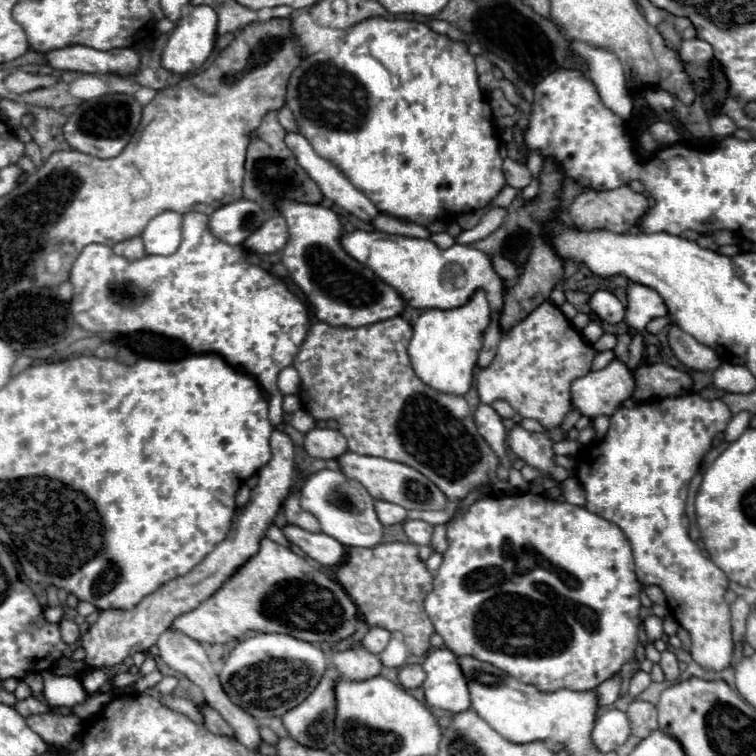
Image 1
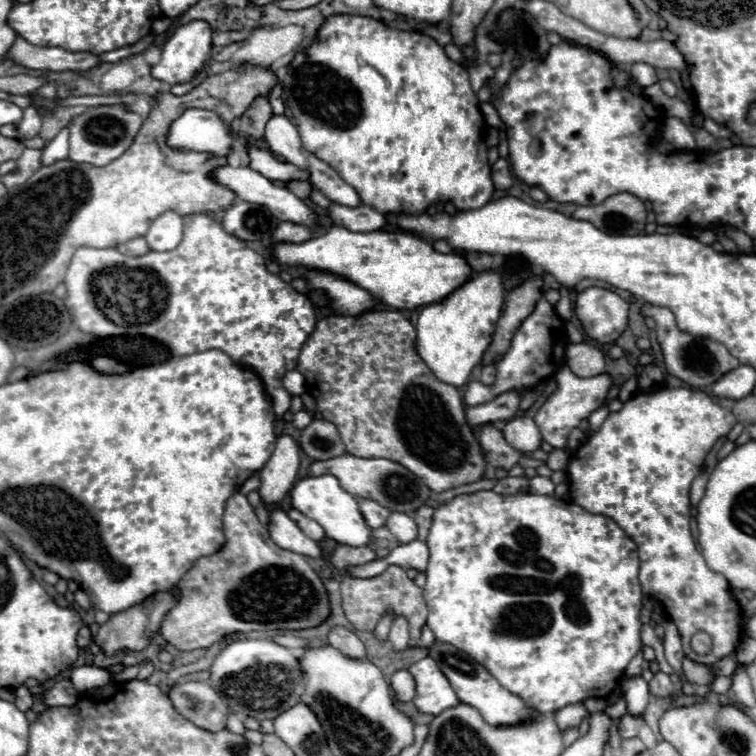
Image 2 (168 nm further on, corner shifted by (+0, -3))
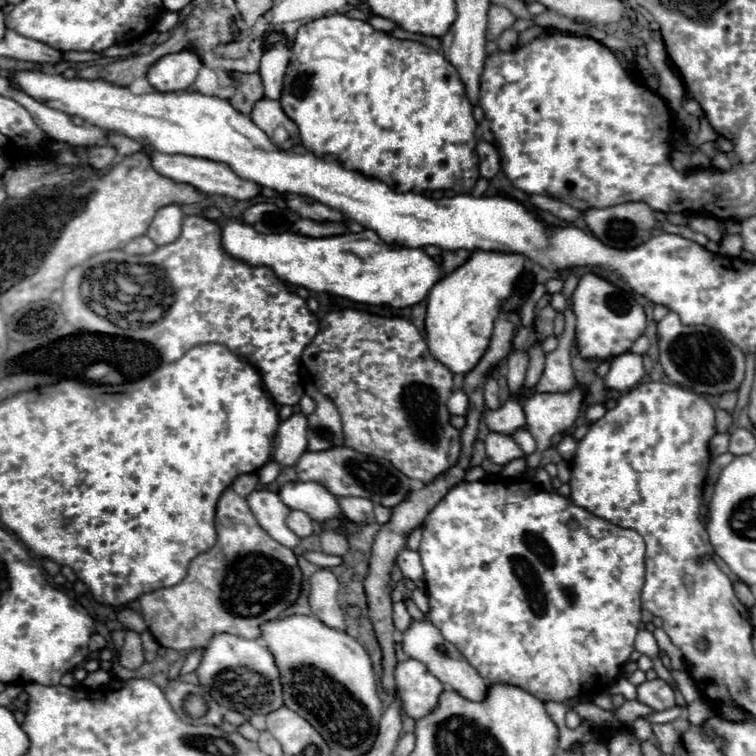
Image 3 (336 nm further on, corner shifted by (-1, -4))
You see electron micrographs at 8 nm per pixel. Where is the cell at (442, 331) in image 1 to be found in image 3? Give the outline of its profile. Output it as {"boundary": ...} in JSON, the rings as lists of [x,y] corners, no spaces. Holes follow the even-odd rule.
{"boundary":[[[475,250],[469,262],[439,280],[427,296],[425,340],[431,356],[453,374],[467,374],[481,360],[489,346],[495,318],[503,300],[511,294],[513,282],[523,270],[525,256]]]}

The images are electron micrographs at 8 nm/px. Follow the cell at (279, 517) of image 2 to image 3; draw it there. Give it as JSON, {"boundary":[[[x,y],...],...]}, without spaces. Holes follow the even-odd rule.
{"boundary":[[[255,490],[247,496],[249,508],[253,510],[259,526],[279,544],[287,546],[287,548],[295,548],[299,546],[301,538],[289,530],[287,522],[287,514],[291,512],[281,498],[275,492],[269,490]]]}

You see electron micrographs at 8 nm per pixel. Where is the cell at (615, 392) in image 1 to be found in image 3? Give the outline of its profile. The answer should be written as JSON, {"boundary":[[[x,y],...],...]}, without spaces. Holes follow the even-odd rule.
{"boundary":[[[577,384],[575,388],[567,390],[567,392],[555,392],[555,394],[531,394],[525,398],[523,402],[523,410],[525,410],[525,416],[527,416],[527,426],[529,426],[529,432],[531,436],[537,440],[537,456],[535,460],[539,458],[539,454],[549,448],[551,444],[551,438],[555,434],[561,434],[565,430],[569,430],[575,420],[579,418],[579,402],[583,402],[583,398],[587,396],[587,388],[583,384]]]}

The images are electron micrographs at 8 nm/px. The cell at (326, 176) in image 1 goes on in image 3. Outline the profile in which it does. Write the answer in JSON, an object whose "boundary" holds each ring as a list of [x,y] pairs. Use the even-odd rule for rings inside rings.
{"boundary":[[[259,100],[259,104],[255,104],[253,112],[251,112],[251,120],[273,140],[273,132],[275,128],[285,128],[287,132],[297,132],[297,126],[285,116],[285,112],[281,110],[281,104],[275,100]]]}

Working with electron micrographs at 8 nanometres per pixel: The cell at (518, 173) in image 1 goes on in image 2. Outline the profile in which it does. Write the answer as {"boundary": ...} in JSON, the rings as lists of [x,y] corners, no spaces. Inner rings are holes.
{"boundary":[[[498,159],[492,165],[492,181],[496,189],[508,189],[512,185],[512,175],[510,175],[510,165],[506,159]]]}

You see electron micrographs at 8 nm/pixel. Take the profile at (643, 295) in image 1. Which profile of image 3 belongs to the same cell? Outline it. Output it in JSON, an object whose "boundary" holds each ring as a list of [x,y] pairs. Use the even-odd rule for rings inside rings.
{"boundary":[[[669,312],[657,324],[659,336],[659,356],[661,366],[667,378],[679,386],[695,388],[697,394],[723,394],[729,390],[737,390],[745,376],[745,354],[735,348],[729,340],[723,344],[723,336],[709,328],[709,350],[707,350],[707,326],[683,326],[675,312]],[[709,358],[709,366],[707,364]],[[701,364],[701,366],[699,366]]]}

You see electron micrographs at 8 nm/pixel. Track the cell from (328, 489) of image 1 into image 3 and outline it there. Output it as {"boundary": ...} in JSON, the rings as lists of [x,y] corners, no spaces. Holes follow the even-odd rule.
{"boundary":[[[287,482],[279,490],[279,496],[291,510],[301,510],[319,524],[345,520],[339,498],[319,482]]]}

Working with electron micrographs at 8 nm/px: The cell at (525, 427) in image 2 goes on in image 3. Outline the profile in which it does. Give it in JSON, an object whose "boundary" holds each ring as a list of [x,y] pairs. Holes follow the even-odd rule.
{"boundary":[[[507,400],[501,408],[487,412],[487,426],[491,432],[501,432],[507,436],[513,436],[517,430],[527,430],[525,412],[519,402]]]}

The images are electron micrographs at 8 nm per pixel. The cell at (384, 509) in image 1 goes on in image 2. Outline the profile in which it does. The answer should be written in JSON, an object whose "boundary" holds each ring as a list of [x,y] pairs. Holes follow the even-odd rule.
{"boundary":[[[360,499],[358,503],[360,503],[362,517],[366,519],[366,525],[370,529],[378,529],[378,527],[382,527],[386,523],[386,519],[390,515],[390,511],[386,507],[382,507],[380,503],[374,503],[370,499]]]}

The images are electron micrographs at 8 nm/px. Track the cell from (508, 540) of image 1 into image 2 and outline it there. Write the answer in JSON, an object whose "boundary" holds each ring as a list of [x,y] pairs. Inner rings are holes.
{"boundary":[[[478,491],[470,495],[456,495],[448,503],[434,509],[432,525],[428,531],[426,545],[430,549],[430,559],[426,567],[426,585],[424,599],[428,605],[428,627],[434,631],[436,639],[466,651],[472,659],[482,663],[502,687],[510,693],[518,695],[528,707],[540,713],[554,713],[566,705],[580,703],[588,699],[590,693],[598,693],[600,697],[608,697],[608,693],[622,681],[624,669],[630,659],[640,651],[640,607],[642,607],[642,591],[638,583],[638,551],[636,543],[608,517],[588,513],[578,507],[574,501],[564,501],[554,495],[534,495],[534,493],[516,493],[516,495],[500,495],[494,491]]]}

